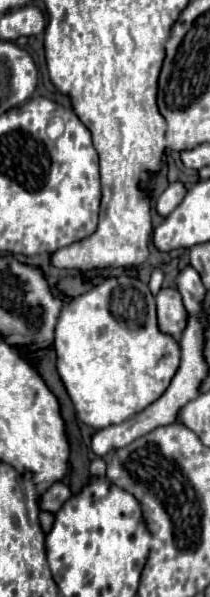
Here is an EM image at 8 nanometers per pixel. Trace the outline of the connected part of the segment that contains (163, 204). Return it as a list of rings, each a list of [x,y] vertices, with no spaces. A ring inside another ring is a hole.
[[[171,183],[171,185],[161,193],[161,197],[159,197],[157,203],[155,203],[157,215],[159,215],[159,217],[167,217],[167,215],[183,201],[183,197],[185,197],[185,187],[183,187],[183,183]]]

